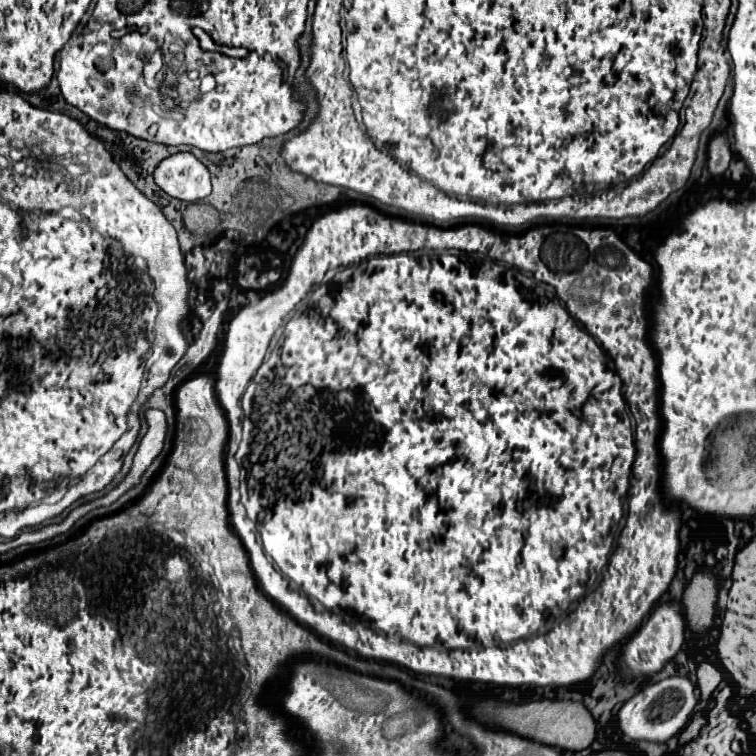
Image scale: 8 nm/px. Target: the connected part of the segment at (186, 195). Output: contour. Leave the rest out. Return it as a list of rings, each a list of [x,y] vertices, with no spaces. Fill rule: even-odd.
[[[177,152],[155,170],[155,182],[173,198],[199,202],[211,194],[211,172],[191,152]]]

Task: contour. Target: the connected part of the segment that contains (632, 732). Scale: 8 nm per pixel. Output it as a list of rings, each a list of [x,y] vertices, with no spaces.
[[[671,676],[657,684],[645,686],[637,692],[625,706],[619,710],[619,728],[633,740],[651,740],[651,742],[667,742],[675,736],[687,722],[697,704],[695,686],[689,678]]]

